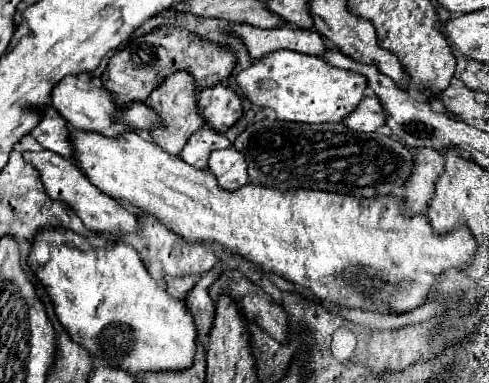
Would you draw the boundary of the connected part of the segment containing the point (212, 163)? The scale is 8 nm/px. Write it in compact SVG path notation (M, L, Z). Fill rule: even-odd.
M234 146L226 150L214 150L210 154L208 166L210 166L210 172L216 176L218 184L226 190L238 190L248 182L246 160Z

